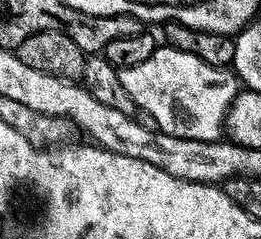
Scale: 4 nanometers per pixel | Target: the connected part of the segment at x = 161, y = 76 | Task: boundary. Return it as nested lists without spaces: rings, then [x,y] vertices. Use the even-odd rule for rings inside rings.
[[[168,45],[158,46],[157,51],[151,53],[151,57],[147,57],[147,61],[140,65],[120,68],[117,76],[123,89],[127,89],[134,108],[155,117],[157,130],[171,137],[183,137],[187,141],[218,142],[226,130],[225,118],[228,117],[229,107],[239,90],[239,80],[229,67],[207,65],[207,61],[199,61],[195,53],[183,53]]]

